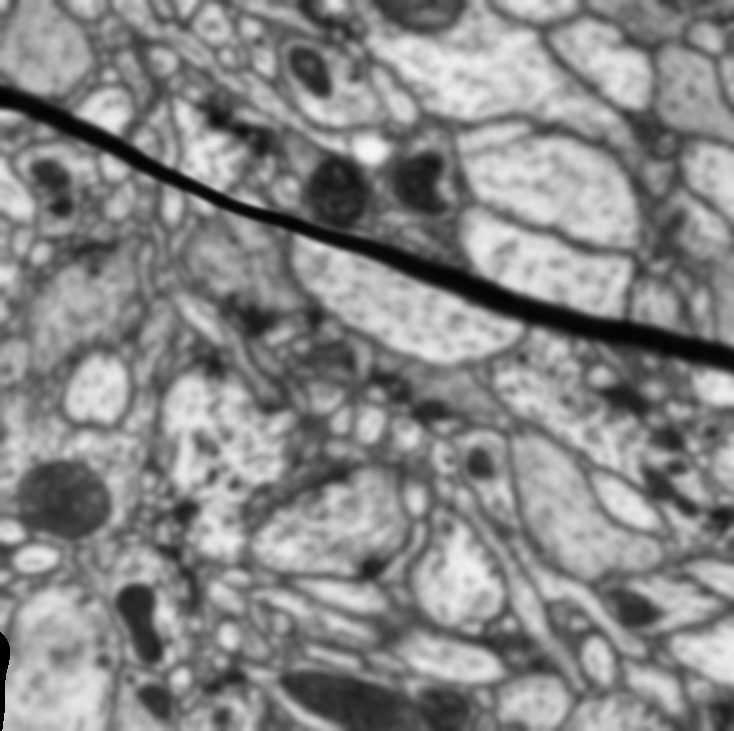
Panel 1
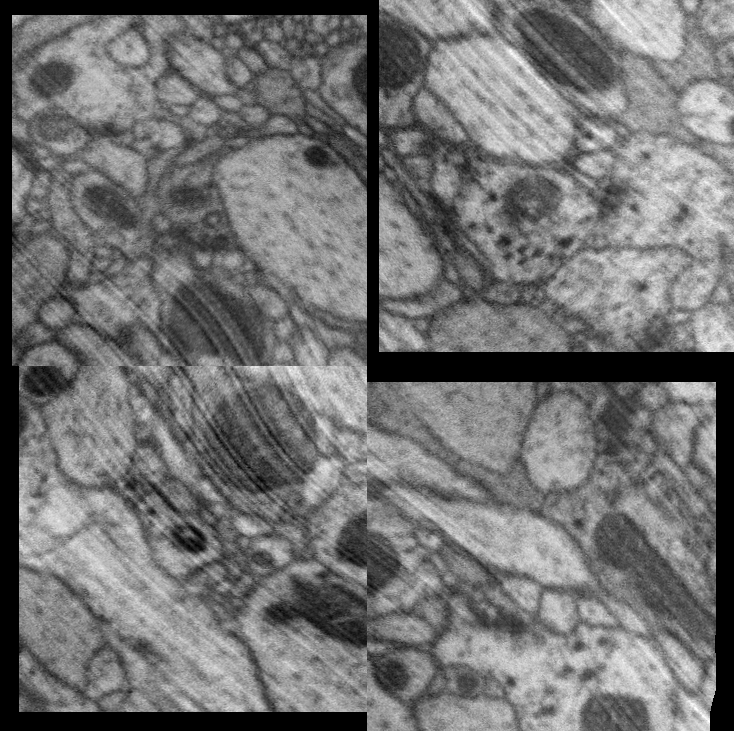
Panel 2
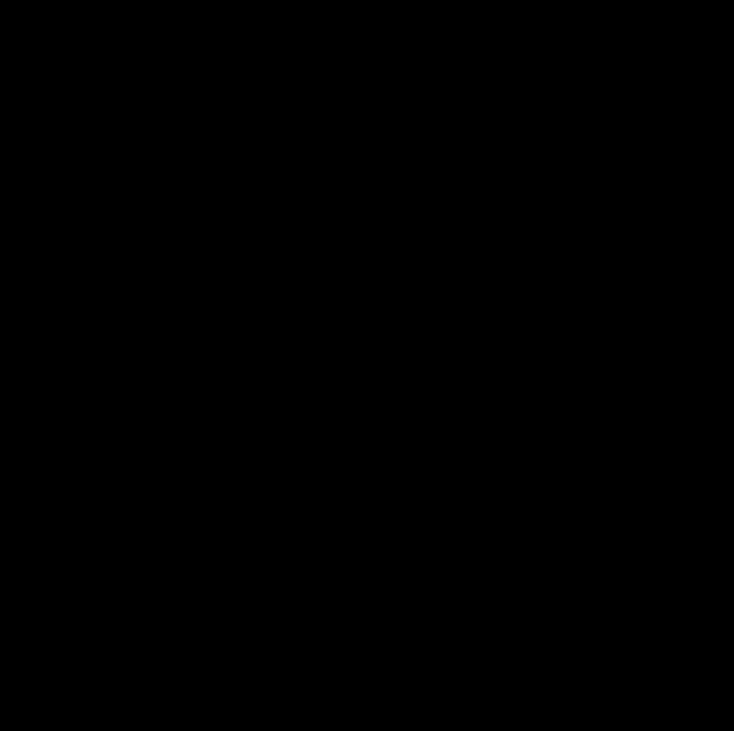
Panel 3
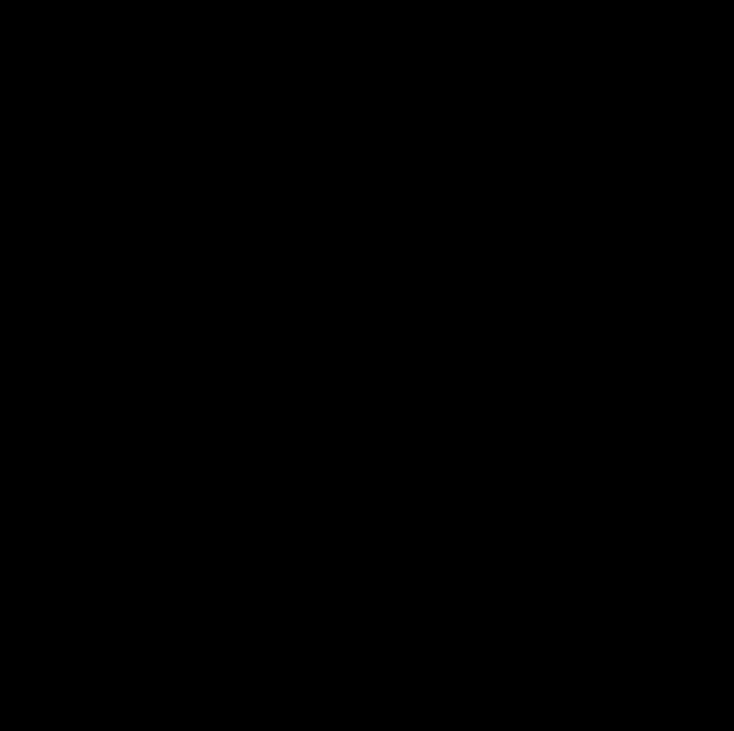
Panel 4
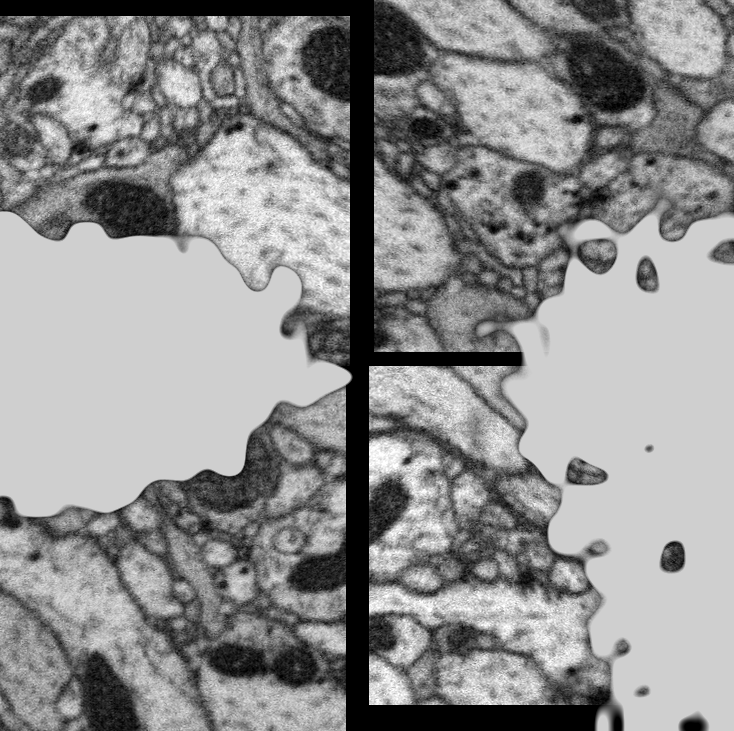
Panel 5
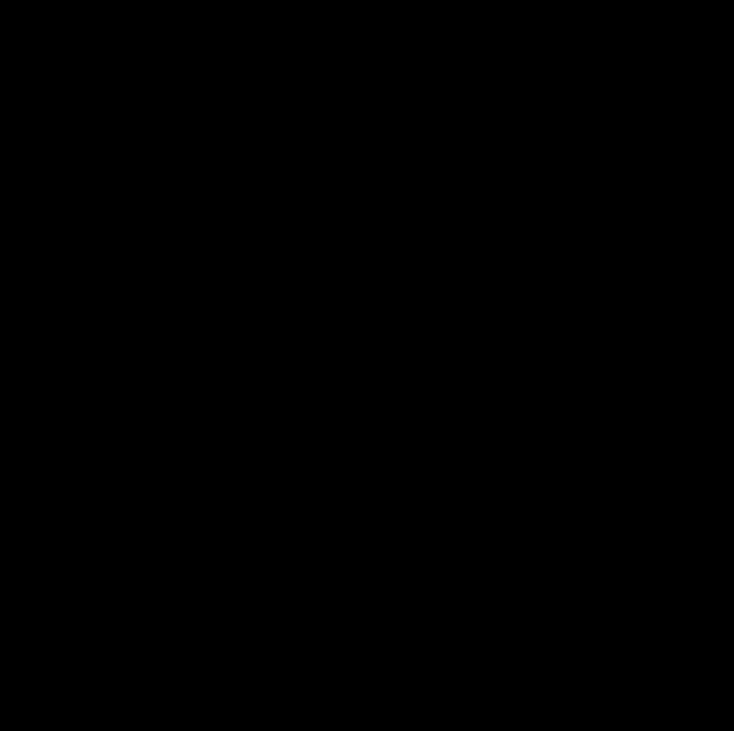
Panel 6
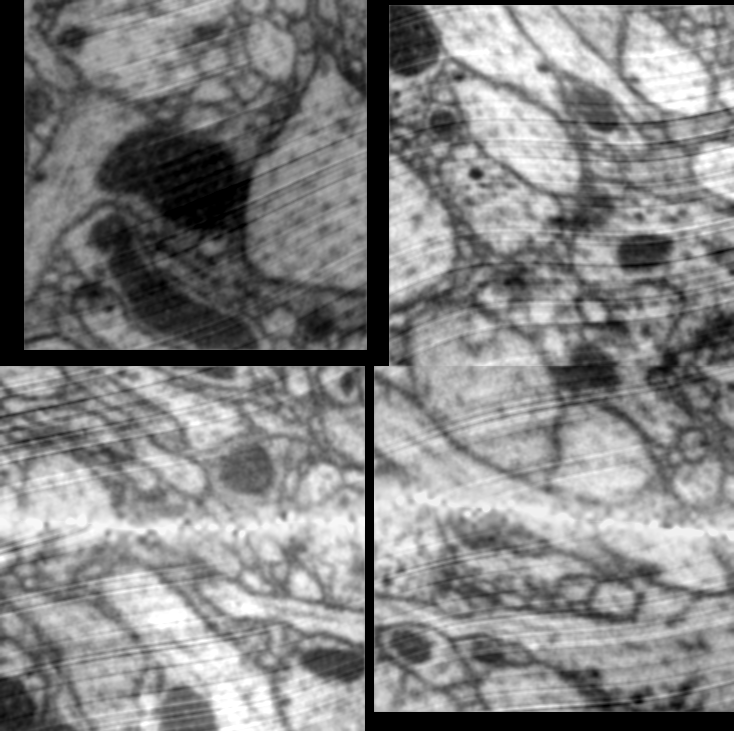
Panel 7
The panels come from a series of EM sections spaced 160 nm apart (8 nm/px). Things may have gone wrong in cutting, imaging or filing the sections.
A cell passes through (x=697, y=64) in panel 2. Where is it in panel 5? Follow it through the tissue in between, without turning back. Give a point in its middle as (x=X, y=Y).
(x=706, y=93)

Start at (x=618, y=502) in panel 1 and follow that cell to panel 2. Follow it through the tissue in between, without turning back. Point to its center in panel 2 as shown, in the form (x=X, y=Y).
(x=558, y=446)

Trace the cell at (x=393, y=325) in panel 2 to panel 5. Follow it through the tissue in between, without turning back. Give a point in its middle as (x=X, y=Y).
(x=420, y=345)

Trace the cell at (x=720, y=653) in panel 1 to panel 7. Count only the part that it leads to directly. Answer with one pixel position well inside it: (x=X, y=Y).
(x=690, y=655)

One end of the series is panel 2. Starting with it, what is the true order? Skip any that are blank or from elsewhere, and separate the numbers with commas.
2, 5, 7, 1

